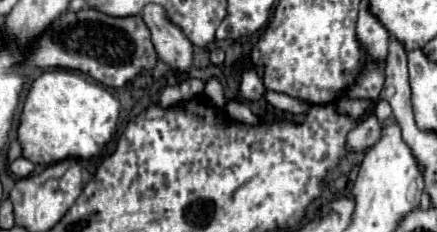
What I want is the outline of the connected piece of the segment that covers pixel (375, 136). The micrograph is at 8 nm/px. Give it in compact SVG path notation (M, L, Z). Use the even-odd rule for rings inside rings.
M370 115L364 123L360 123L356 129L348 133L346 147L350 151L364 151L372 147L380 139L380 135L382 135L382 125L378 123L376 115Z

